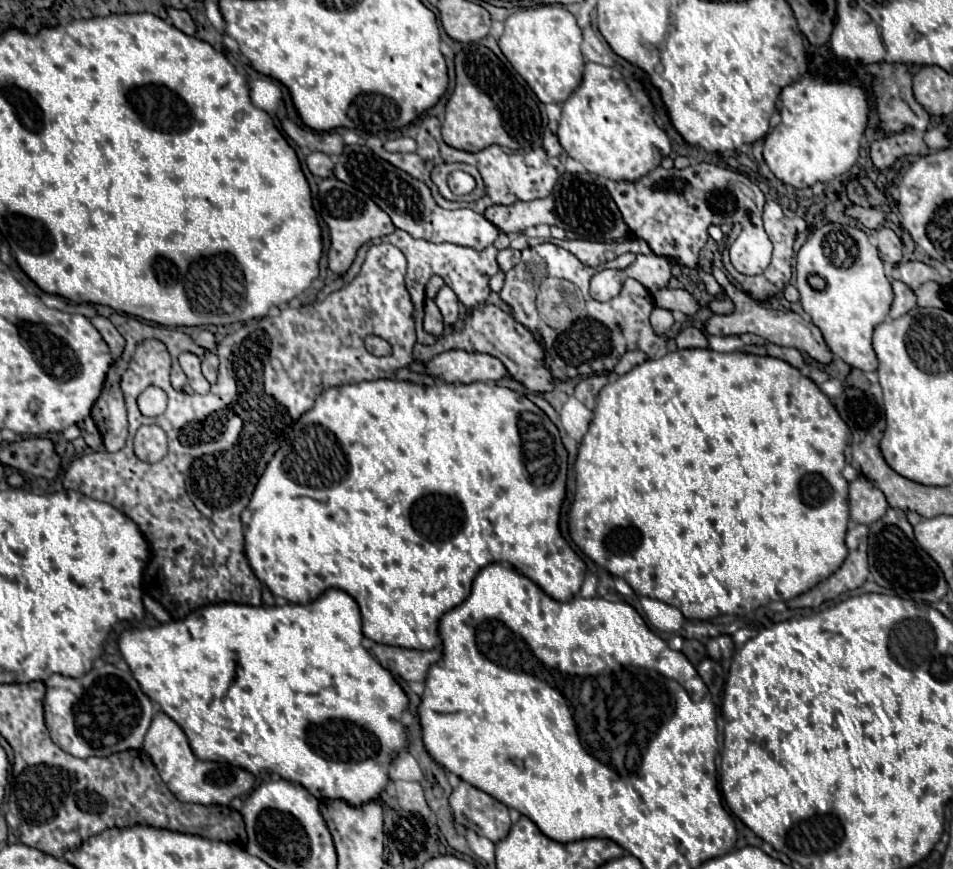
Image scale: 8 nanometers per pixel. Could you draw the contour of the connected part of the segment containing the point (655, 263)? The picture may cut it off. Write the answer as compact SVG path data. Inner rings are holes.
M639 254L637 260L625 272L629 278L639 280L651 294L659 288L665 288L671 280L671 264L657 254Z

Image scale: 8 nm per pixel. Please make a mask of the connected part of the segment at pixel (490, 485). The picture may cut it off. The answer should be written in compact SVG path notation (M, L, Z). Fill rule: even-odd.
M373 380L359 384L335 386L319 394L315 406L299 418L295 438L287 440L267 464L259 478L249 506L243 510L245 554L255 576L269 586L275 596L287 598L293 604L309 604L329 588L345 590L353 596L363 614L363 634L379 644L431 650L441 648L439 618L459 606L471 592L475 574L491 562L509 562L515 568L537 582L551 598L569 600L577 596L585 580L587 566L583 558L569 546L559 530L561 504L565 500L567 482L567 450L559 438L557 426L547 414L537 408L527 396L521 396L505 386L473 382L473 384L441 384L441 386L417 386L397 380Z

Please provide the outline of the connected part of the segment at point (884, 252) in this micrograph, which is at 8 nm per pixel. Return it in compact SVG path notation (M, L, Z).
M879 228L877 232L877 240L879 240L879 252L881 252L881 258L883 262L889 262L889 264L897 264L903 256L903 242L901 238L891 230L891 228Z

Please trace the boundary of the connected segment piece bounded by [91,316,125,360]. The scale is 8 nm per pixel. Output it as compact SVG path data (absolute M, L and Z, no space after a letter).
M95 316L95 318L91 318L91 322L93 322L93 326L101 332L103 340L109 344L111 354L113 354L113 360L121 358L123 348L125 348L125 340L123 340L123 336L117 332L117 328L115 328L107 318L103 318L103 316Z

